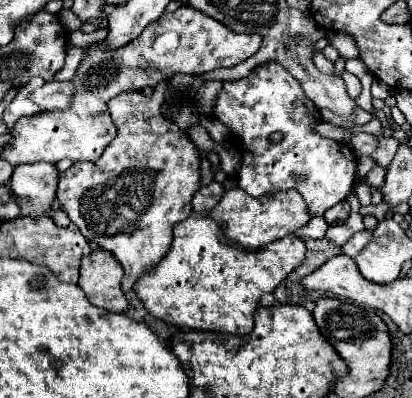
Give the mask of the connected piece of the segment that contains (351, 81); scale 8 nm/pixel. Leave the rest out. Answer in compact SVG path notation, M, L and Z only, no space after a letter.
M345 70L342 72L341 77L345 82L349 96L353 99L356 99L362 91L362 85L359 79L357 79L357 77L351 73L347 73Z

